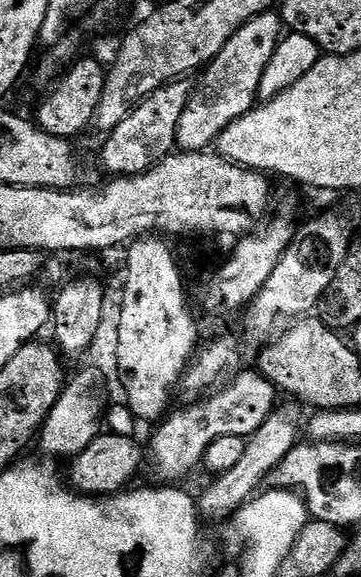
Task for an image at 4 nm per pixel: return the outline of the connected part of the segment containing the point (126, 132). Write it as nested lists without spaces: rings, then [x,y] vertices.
[[[187,79],[171,81],[168,85],[162,85],[157,91],[153,91],[112,133],[106,134],[103,145],[103,165],[115,177],[135,177],[138,173],[148,173],[158,161],[164,161],[173,152],[173,142],[177,123],[181,123],[181,115],[185,115],[185,107],[191,98],[192,82]]]

